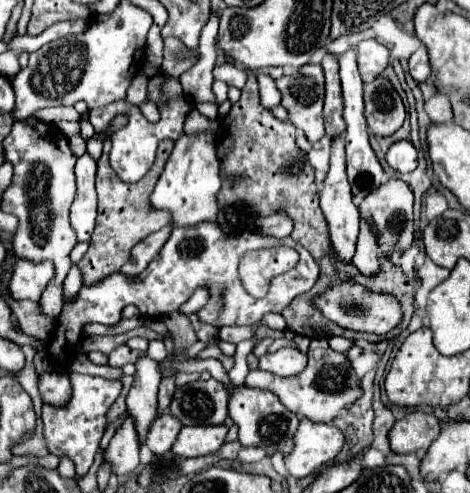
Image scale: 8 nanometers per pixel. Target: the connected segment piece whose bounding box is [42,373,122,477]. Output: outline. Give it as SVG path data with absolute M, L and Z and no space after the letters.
M70 373L72 383L72 397L68 405L56 407L56 405L42 405L42 421L44 421L44 439L48 453L56 455L58 459L68 457L76 465L78 477L84 477L94 461L94 455L100 447L100 439L108 425L108 409L116 401L116 397L122 391L120 381L106 381L102 377L92 375L80 375Z

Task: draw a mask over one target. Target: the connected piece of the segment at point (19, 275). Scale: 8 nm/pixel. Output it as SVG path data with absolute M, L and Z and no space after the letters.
M18 259L16 267L14 267L14 275L10 281L10 295L16 301L38 301L42 291L48 285L48 279L52 279L54 275L54 267L52 263L30 263L30 261L22 261Z

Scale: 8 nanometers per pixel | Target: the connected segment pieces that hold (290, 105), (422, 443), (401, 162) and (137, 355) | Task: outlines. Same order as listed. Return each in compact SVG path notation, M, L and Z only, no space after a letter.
M304 65L288 77L276 81L282 93L282 107L288 111L290 121L304 131L310 143L324 137L324 75L320 65Z
M414 411L396 421L390 429L390 449L394 453L426 451L440 433L440 421L432 413Z
M402 139L402 141L396 141L396 143L390 145L390 149L386 153L386 161L392 169L398 169L398 171L406 173L406 171L416 169L418 153L408 139Z
M120 345L120 347L116 347L110 353L108 365L112 365L112 367L124 367L128 363L136 363L138 359L142 359L142 355L146 355L146 351L132 351L126 345Z

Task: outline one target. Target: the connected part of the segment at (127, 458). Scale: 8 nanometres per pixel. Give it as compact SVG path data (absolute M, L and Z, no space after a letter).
M126 417L124 425L112 437L104 453L104 461L110 463L112 473L116 477L128 475L136 469L140 461L140 441L138 441L138 435L136 435L136 429L130 417Z

